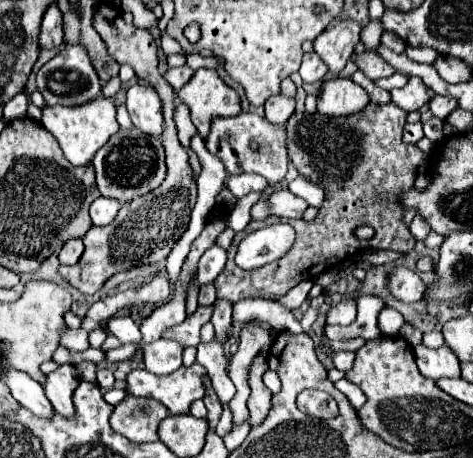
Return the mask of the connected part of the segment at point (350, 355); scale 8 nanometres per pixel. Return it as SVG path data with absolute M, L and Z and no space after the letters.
M332 351L334 367L340 369L340 371L348 371L352 367L352 363L354 363L354 357L356 357L354 351Z

